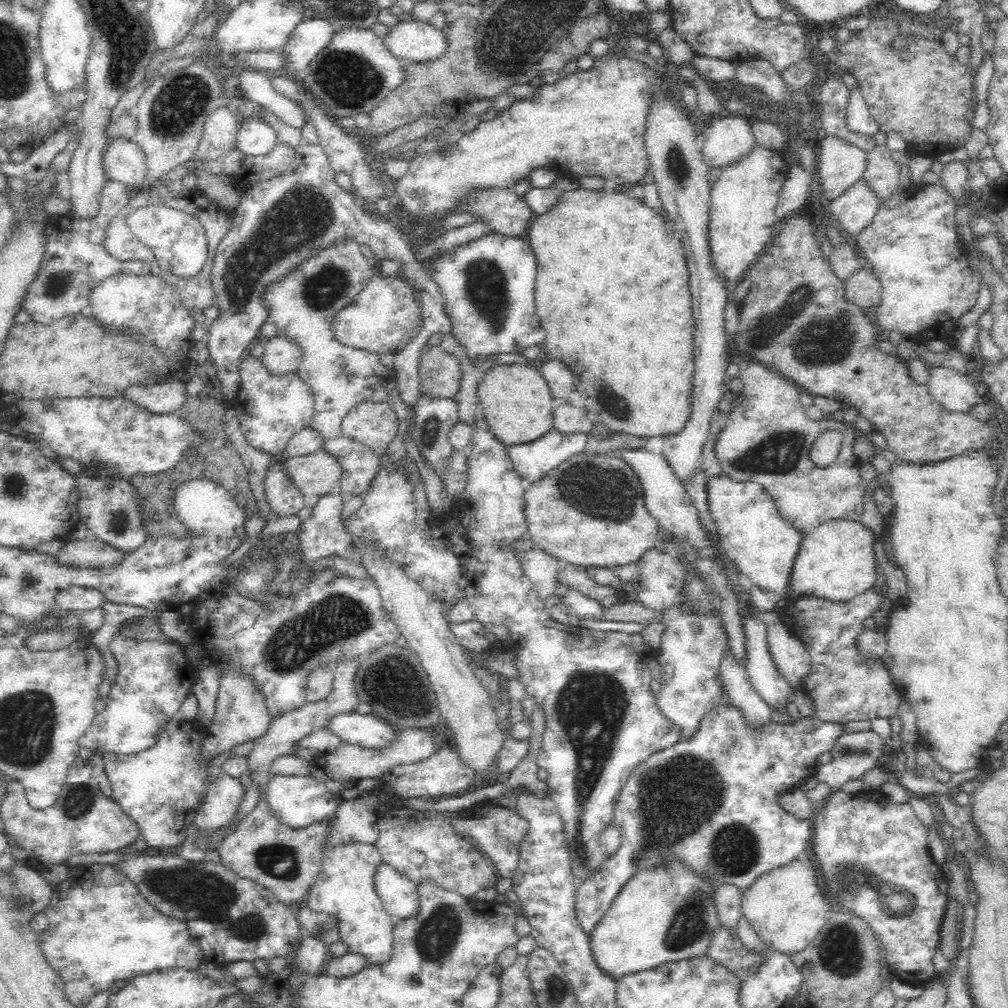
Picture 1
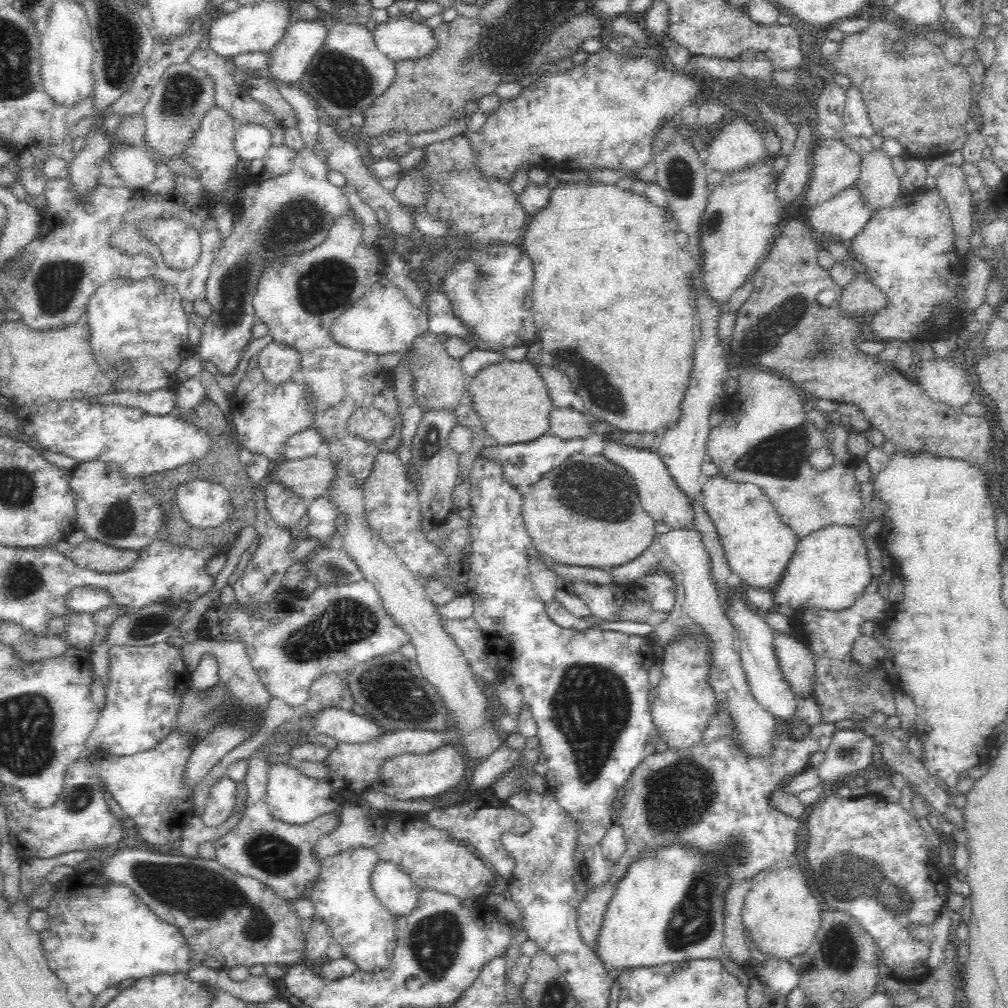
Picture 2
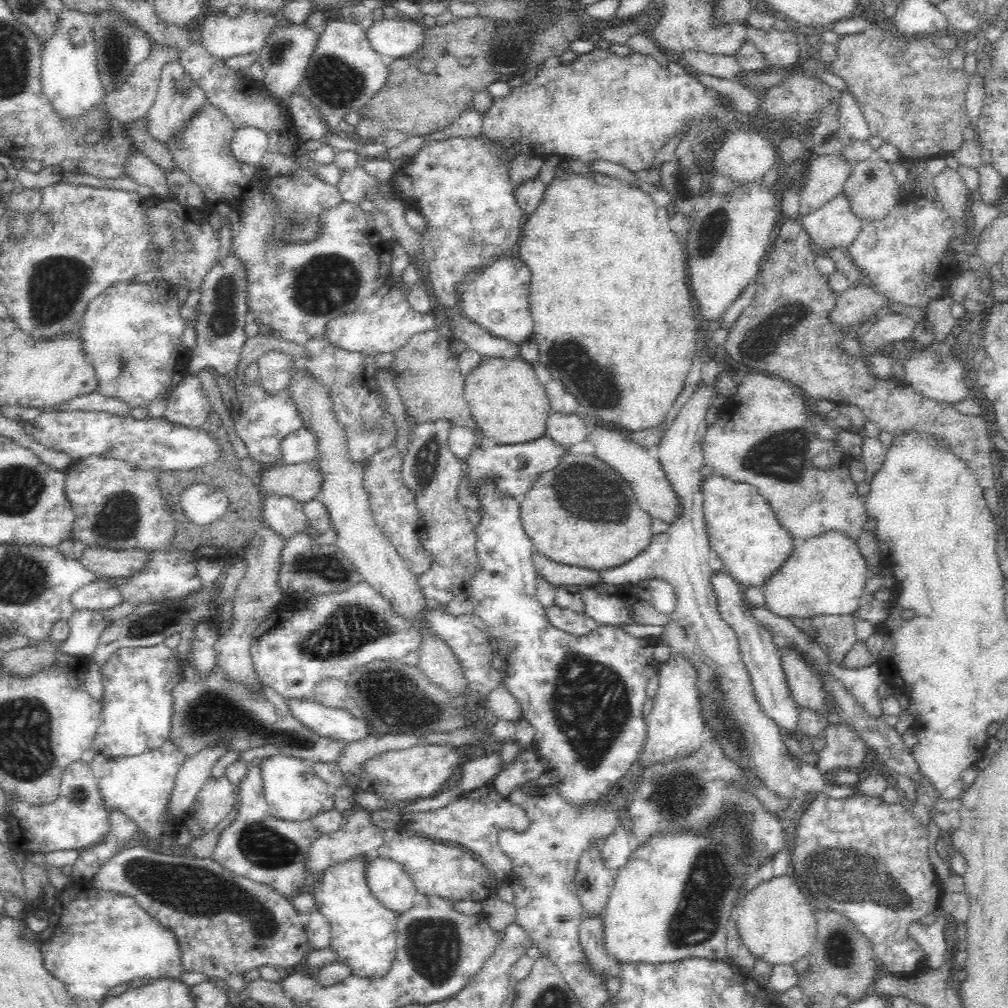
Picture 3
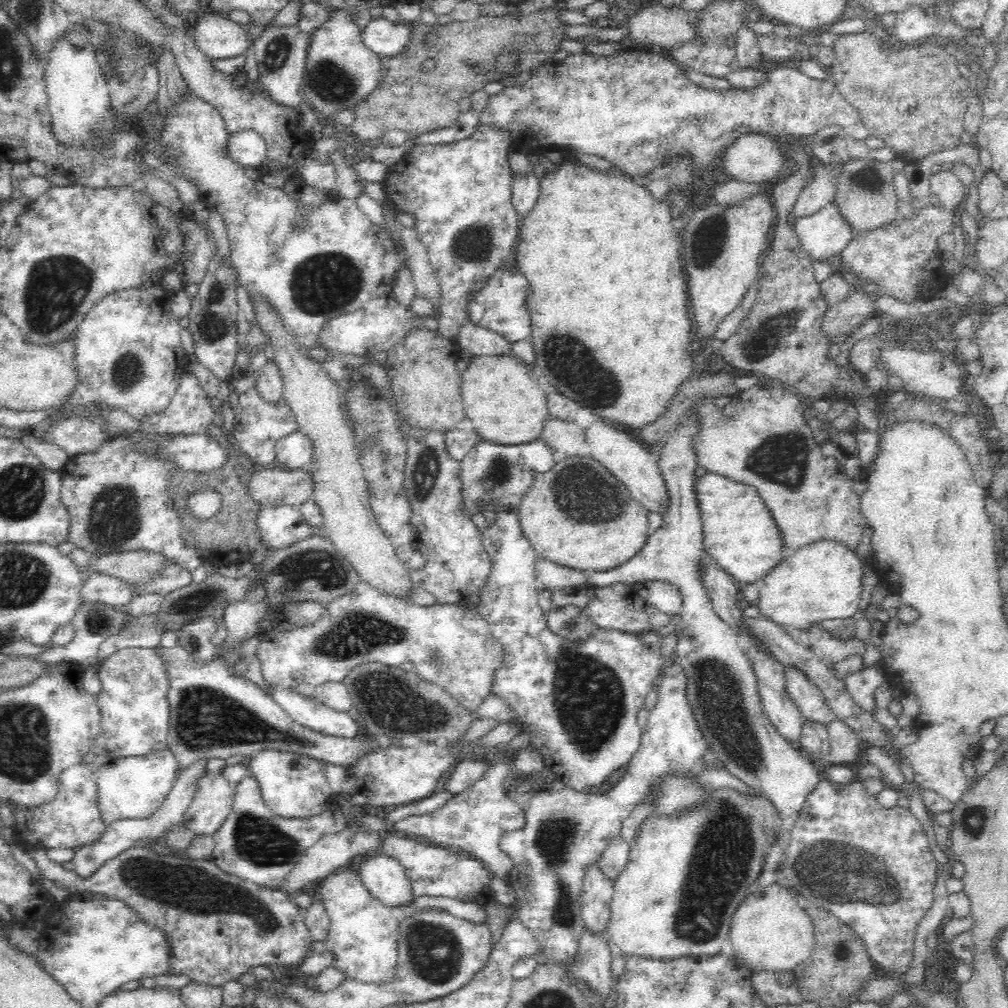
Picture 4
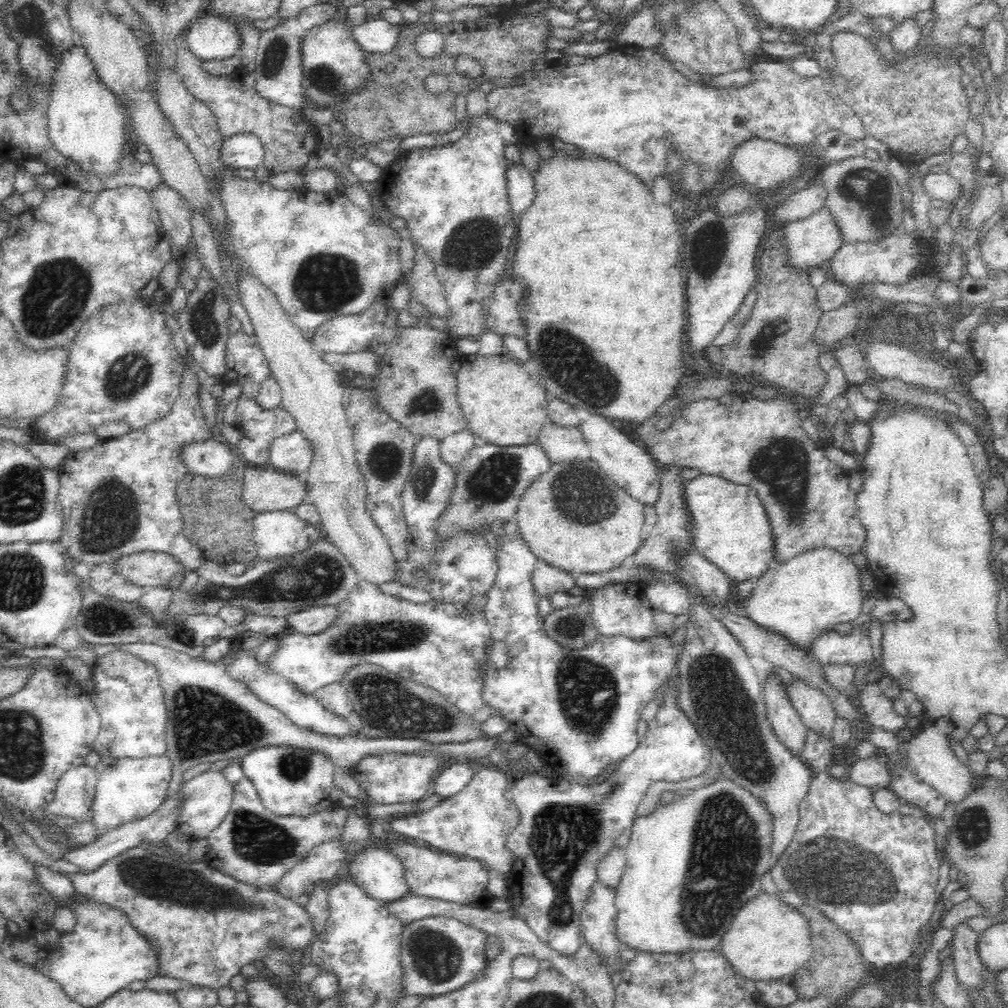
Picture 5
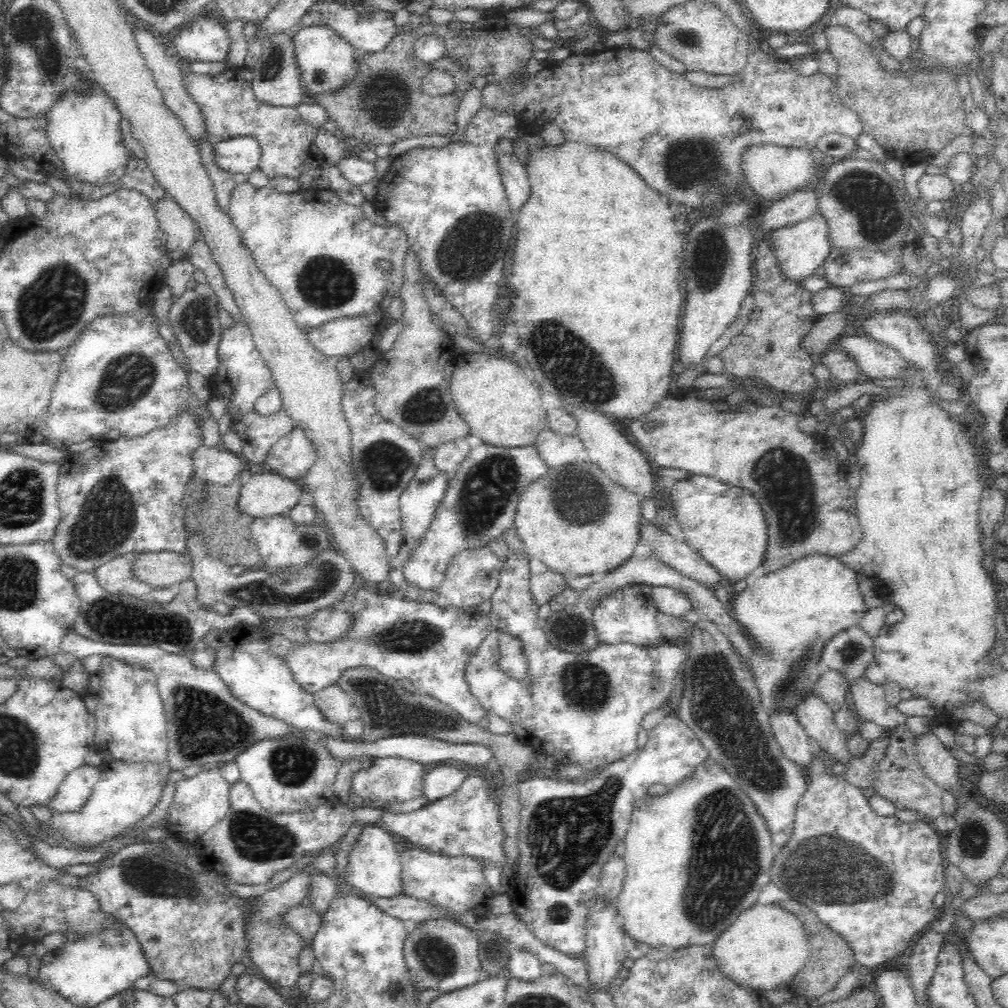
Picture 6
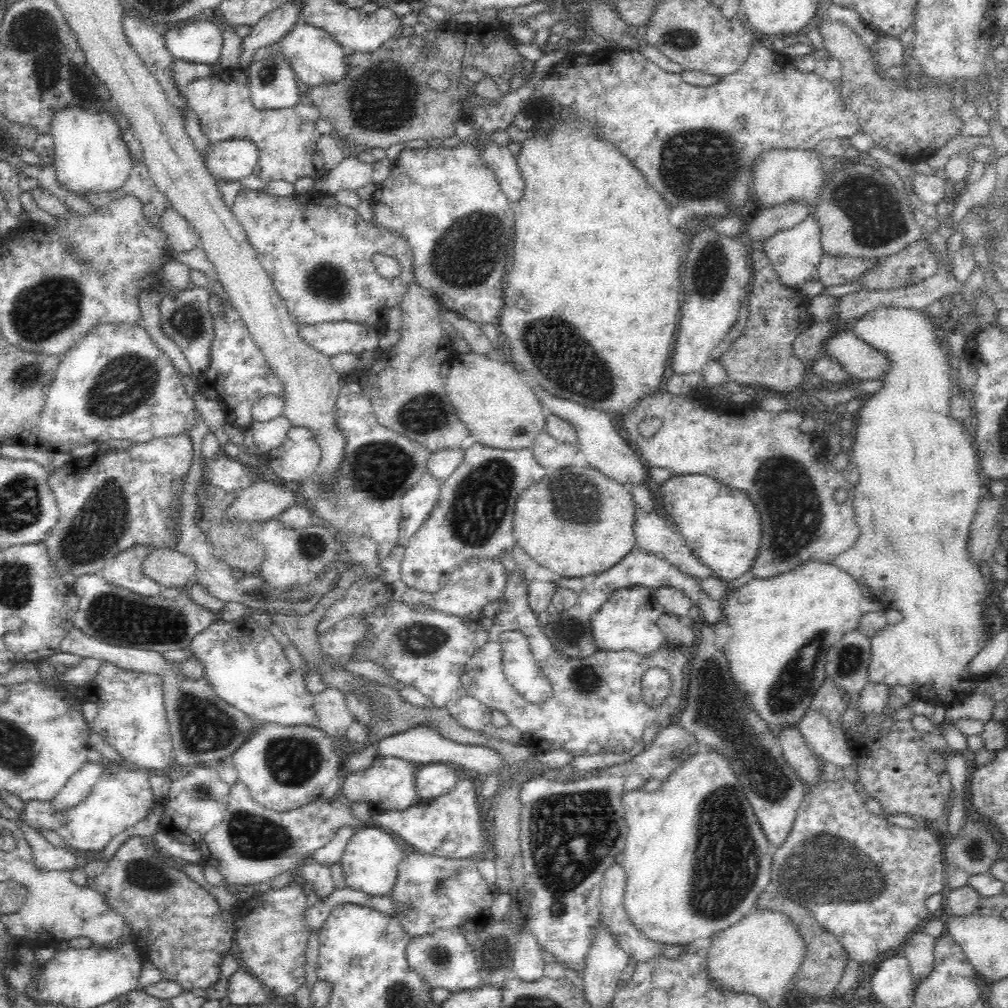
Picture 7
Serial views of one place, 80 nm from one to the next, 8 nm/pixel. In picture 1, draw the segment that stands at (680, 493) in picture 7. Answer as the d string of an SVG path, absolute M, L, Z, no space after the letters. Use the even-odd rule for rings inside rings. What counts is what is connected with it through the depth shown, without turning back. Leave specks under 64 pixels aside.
M727 475L708 482L708 505L728 556L738 565L750 585L767 590L777 599L791 595L791 580L804 532L780 516L772 496L758 482L739 482Z

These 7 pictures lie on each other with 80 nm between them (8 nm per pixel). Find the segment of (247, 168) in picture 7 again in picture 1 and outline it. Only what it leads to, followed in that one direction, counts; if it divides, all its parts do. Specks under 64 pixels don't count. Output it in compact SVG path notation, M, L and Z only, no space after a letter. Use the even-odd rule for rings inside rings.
M254 114L241 118L236 146L245 154L264 154L278 144L277 137L278 131Z

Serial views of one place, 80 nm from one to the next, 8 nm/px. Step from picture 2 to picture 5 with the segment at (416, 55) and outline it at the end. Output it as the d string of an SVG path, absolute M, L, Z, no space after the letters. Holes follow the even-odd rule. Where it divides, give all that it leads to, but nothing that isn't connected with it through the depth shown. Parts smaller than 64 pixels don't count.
M378 17L376 20L367 20L361 26L355 26L353 34L360 47L368 54L391 54L398 48L399 36L405 28L405 24L392 26Z

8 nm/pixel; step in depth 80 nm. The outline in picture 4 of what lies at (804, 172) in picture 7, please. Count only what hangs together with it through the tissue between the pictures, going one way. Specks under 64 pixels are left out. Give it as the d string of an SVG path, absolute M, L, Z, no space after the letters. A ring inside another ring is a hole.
M762 133L738 135L726 144L718 156L726 175L749 183L770 181L776 177L785 158L778 144Z

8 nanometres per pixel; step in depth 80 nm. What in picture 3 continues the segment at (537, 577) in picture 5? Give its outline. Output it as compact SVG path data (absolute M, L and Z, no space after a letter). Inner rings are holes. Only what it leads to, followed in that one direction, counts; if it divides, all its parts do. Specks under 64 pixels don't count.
M536 550L532 552L531 557L535 570L541 572L544 578L557 586L567 586L574 589L582 584L597 585L603 582L602 570L560 564L550 560L538 551L536 552Z

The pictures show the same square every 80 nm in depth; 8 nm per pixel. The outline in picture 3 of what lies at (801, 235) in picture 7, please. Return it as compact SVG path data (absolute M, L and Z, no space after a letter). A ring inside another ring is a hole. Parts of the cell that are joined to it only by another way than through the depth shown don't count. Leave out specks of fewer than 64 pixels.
M840 192L834 198L826 201L820 208L812 210L808 214L800 217L803 227L810 233L811 240L819 253L827 253L831 247L846 247L858 236L866 220L853 209L851 198Z

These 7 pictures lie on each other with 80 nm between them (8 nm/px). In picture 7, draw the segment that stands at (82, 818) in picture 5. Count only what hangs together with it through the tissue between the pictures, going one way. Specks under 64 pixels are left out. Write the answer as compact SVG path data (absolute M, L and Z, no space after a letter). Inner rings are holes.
M88 761L83 764L60 788L58 794L51 801L50 806L54 812L70 811L79 805L91 793L92 787L103 773L102 762Z

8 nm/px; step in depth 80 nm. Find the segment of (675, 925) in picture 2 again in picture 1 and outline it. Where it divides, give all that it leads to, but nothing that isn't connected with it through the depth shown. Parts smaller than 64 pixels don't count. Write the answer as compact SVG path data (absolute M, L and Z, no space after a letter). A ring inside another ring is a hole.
M678 863L636 874L590 930L589 946L594 963L615 983L618 978L664 962L705 955L710 930L719 922L708 897L713 886L680 868L682 865Z

